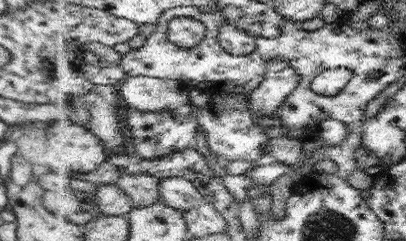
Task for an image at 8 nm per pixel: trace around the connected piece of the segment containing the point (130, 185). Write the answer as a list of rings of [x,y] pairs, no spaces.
[[[127,173],[120,176],[118,184],[132,197],[136,208],[162,201],[162,181],[155,175]]]

